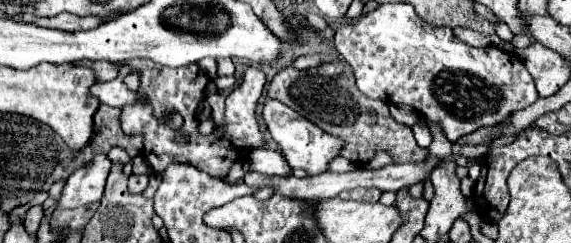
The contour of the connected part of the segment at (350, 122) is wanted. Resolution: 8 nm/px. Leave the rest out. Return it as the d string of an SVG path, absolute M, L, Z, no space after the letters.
M336 61L304 71L286 67L272 79L268 87L268 97L290 105L292 109L296 109L296 113L308 117L326 133L340 137L346 143L342 157L348 157L354 163L368 163L374 157L376 149L388 151L396 163L418 163L428 157L428 149L418 147L408 125L394 121L386 103L370 99L358 91L356 79L352 77L348 63Z

